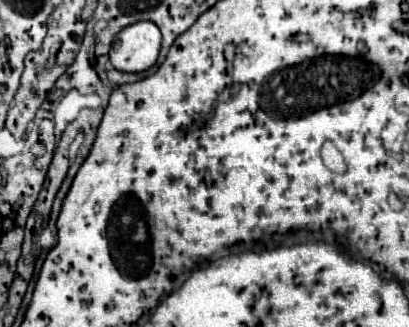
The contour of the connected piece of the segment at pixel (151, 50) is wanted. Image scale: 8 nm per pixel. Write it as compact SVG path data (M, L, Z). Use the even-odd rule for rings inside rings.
M137 21L119 31L115 37L109 59L111 65L119 71L139 73L149 69L161 49L161 33L153 21Z

